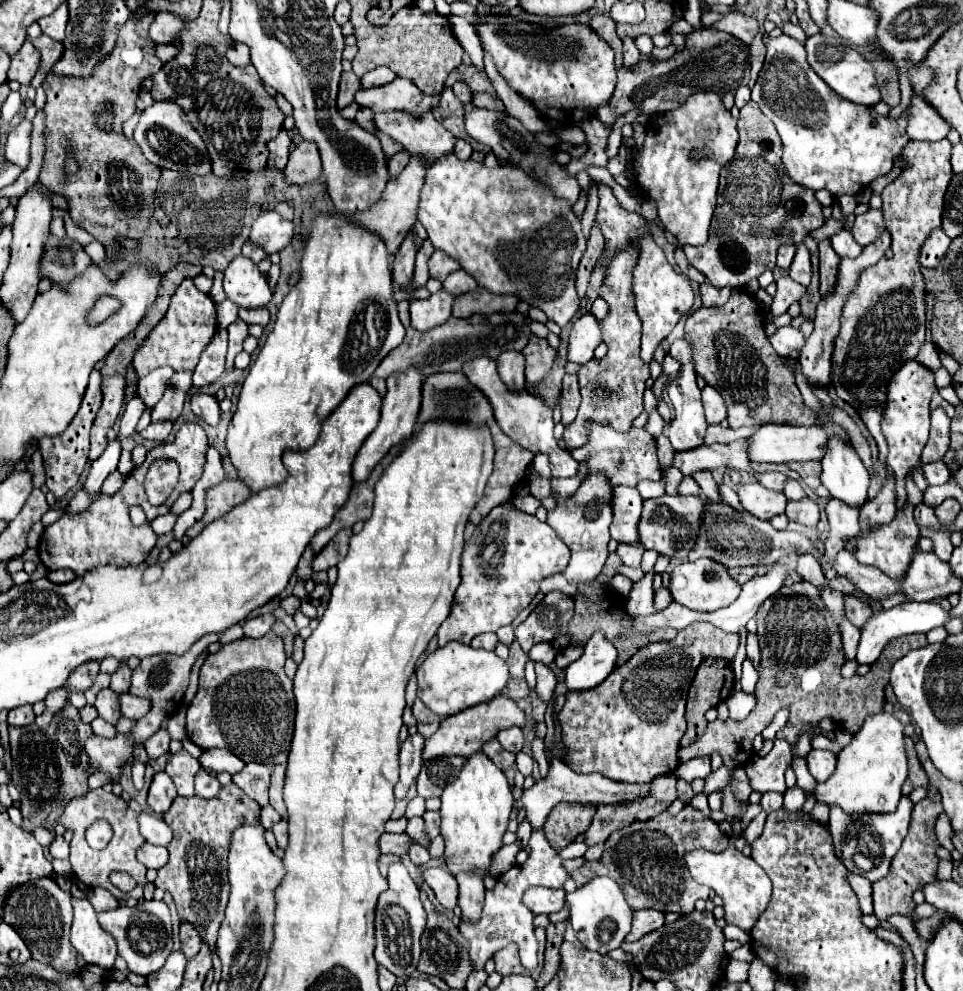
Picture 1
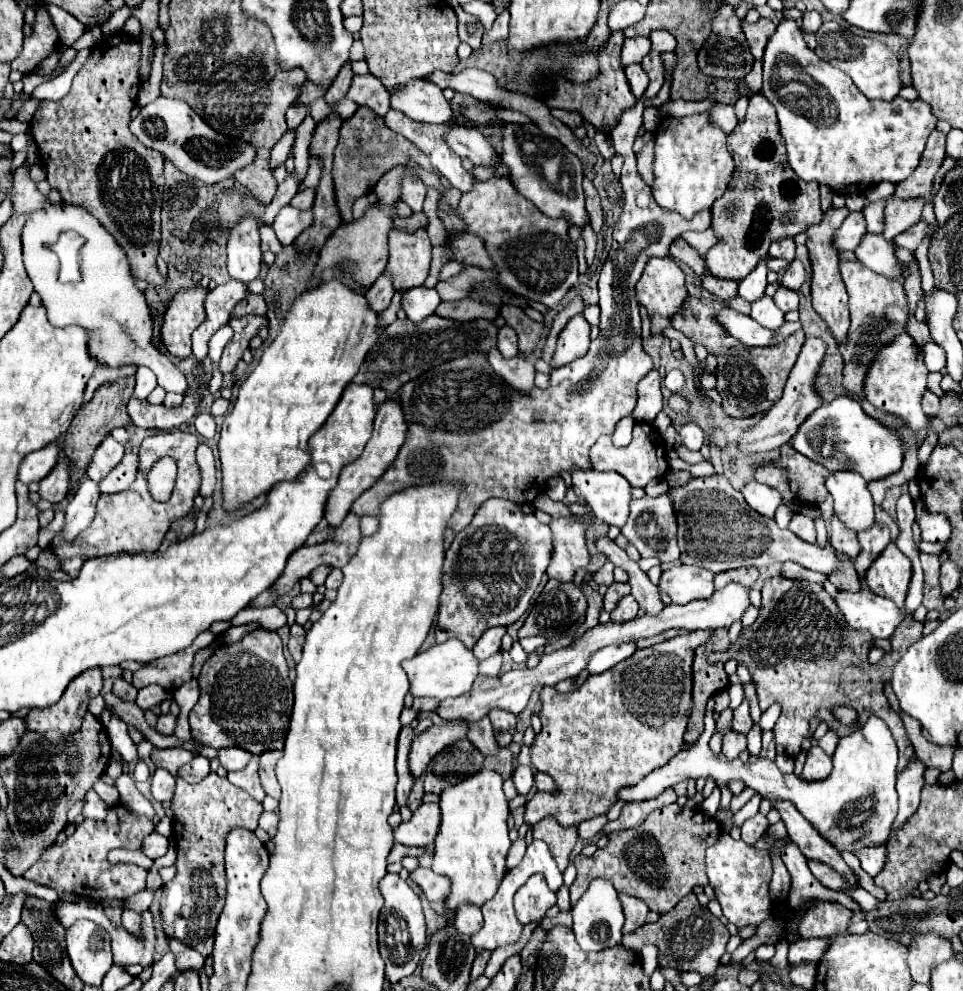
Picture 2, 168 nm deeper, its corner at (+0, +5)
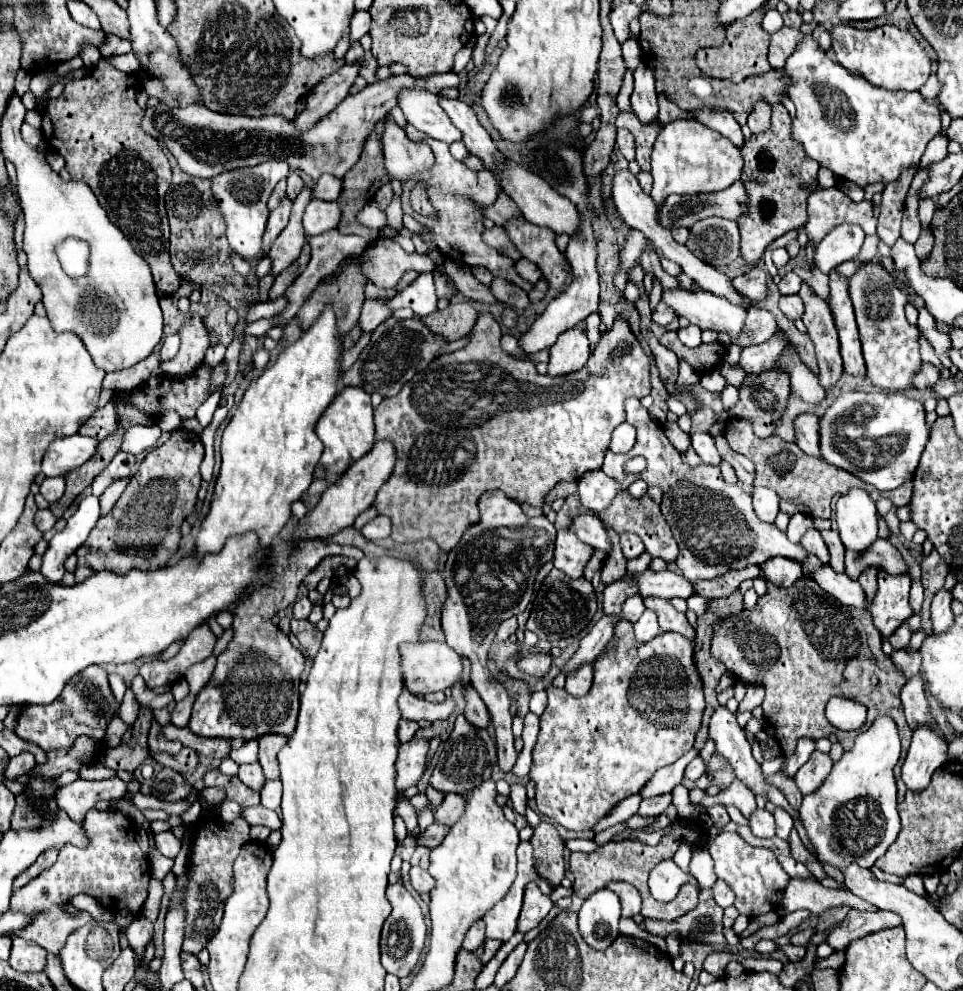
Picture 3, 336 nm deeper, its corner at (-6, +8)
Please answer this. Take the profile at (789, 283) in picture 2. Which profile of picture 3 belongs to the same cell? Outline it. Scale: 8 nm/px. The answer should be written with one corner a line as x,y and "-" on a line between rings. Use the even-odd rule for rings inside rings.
794,272
784,274
782,280
780,280
780,284
778,284
778,288
780,288
782,294
798,294
800,286
802,286
802,280

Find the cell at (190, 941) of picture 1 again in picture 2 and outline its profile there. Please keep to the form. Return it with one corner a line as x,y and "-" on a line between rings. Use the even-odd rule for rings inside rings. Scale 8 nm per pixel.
170,941
170,951
176,957
178,971
200,971
204,967
204,957
200,957
200,953
194,949
180,945
178,941

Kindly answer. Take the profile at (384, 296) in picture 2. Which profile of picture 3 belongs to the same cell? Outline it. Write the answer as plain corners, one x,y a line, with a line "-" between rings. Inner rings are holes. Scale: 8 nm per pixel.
366,298
362,316
360,316
360,328
362,332
372,332
380,322
392,316
392,310
388,306
390,298

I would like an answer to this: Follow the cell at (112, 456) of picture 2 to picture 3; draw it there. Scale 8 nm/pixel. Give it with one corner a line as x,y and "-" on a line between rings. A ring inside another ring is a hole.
118,450
118,454
108,464
108,468
102,474
98,474
98,478
94,478
94,482
92,482
92,494
100,496
112,480
130,476
132,470
134,470
134,462
136,462
134,454
126,454
124,450

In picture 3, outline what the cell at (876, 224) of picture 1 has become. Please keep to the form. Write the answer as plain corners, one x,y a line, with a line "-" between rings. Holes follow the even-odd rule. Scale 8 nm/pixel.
842,224
830,230
814,252
814,262
822,272
830,272
838,264
858,256
864,242
864,232
856,224

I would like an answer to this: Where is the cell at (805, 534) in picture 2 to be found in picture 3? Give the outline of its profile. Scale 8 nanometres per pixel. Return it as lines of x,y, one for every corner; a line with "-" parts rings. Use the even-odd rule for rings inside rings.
808,528
800,542
810,554
816,554
824,564
828,564
828,560
830,560
828,558
828,548
826,548
826,544
824,544
824,540
822,540
822,536
816,528

